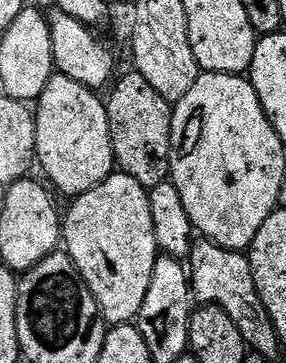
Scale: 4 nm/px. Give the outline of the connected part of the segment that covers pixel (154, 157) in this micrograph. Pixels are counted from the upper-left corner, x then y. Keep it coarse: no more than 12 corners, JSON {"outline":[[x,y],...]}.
{"outline":[[129,72],[106,98],[116,166],[151,188],[172,172],[174,106]]}

